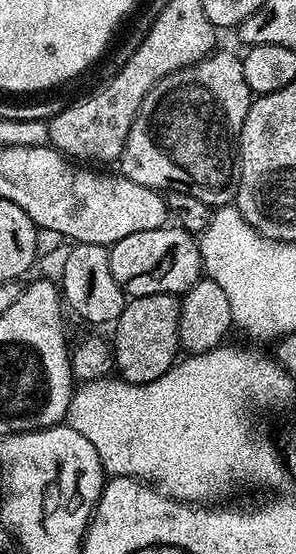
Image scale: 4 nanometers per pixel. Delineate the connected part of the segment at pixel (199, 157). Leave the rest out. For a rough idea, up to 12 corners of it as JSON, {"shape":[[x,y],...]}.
{"shape":[[221,50],[139,105],[120,174],[234,202],[251,92]]}

